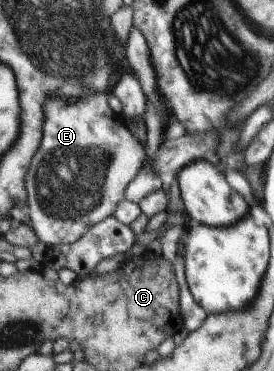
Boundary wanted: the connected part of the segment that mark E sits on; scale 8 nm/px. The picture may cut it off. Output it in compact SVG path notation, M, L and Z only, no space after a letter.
M88 91L79 99L78 97L68 97L66 95L50 95L46 99L46 104L43 106L45 112L45 125L43 126L44 140L40 143L40 152L35 154L33 158L25 181L28 193L27 206L29 207L31 226L35 230L39 241L43 242L49 250L60 245L71 245L75 243L77 240L80 240L92 226L114 215L118 205L126 198L124 194L126 194L128 184L135 180L136 175L141 171L147 160L147 150L144 148L141 140L138 140L138 137L129 129L126 116L124 116L123 112L117 113L112 110L112 106L108 104L108 96L109 94L104 91Z

